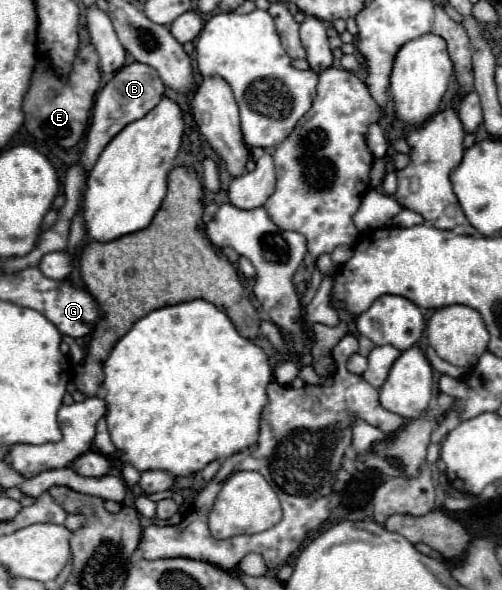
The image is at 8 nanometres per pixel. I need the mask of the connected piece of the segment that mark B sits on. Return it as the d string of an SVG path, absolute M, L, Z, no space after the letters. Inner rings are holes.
M132 62L128 66L124 66L122 70L116 72L116 76L100 90L100 94L96 96L94 102L94 110L92 110L92 130L88 130L88 140L86 140L86 150L80 158L80 162L84 164L86 172L92 170L92 166L96 164L96 158L100 156L100 152L104 150L104 146L130 122L144 118L164 96L164 82L160 80L160 76L156 74L154 68L142 64L142 62Z

